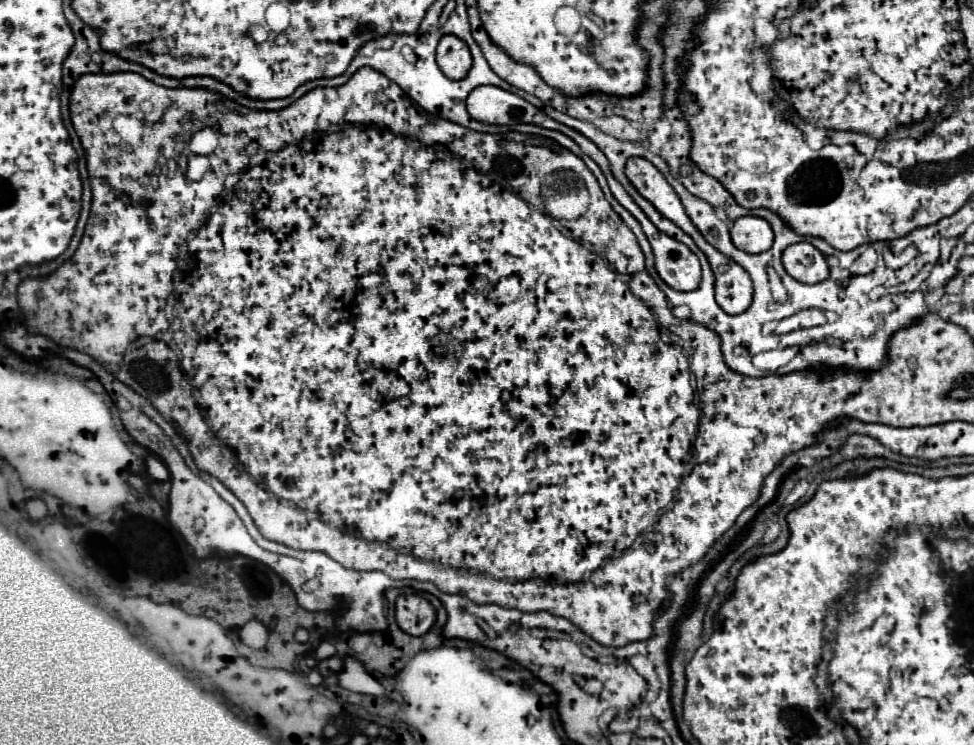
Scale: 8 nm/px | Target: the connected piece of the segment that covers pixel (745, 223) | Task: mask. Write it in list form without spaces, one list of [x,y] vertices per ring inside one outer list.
[[[740,217],[730,229],[732,243],[744,253],[762,253],[772,247],[774,233],[760,217]]]

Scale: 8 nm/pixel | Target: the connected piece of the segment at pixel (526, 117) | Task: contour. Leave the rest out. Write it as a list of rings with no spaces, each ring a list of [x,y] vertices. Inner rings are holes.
[[[492,85],[476,87],[466,99],[466,107],[472,119],[490,125],[532,123],[536,115],[536,107],[526,99]]]

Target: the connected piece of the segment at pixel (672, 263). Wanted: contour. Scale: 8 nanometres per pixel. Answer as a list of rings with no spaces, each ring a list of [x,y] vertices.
[[[560,125],[560,131],[562,131],[564,135],[568,135],[570,139],[574,139],[574,141],[580,145],[582,153],[586,153],[590,159],[594,159],[594,161],[598,163],[598,167],[602,169],[602,173],[604,173],[604,177],[606,177],[606,181],[608,181],[608,187],[610,187],[612,195],[616,197],[616,201],[618,201],[624,209],[628,209],[628,211],[638,219],[638,223],[642,225],[642,229],[644,229],[644,233],[646,233],[646,237],[648,237],[648,241],[650,241],[650,245],[652,245],[654,265],[656,265],[656,273],[660,275],[660,279],[662,279],[666,285],[670,285],[672,289],[676,289],[676,291],[694,291],[694,289],[700,285],[700,263],[698,263],[698,257],[696,257],[686,245],[682,245],[682,243],[678,243],[676,239],[672,239],[672,237],[660,233],[660,231],[652,225],[652,221],[650,221],[650,219],[642,213],[642,209],[630,199],[630,195],[624,191],[624,187],[614,179],[614,175],[610,173],[610,167],[608,167],[608,161],[606,161],[604,153],[602,153],[590,139],[586,139],[584,135],[580,135],[578,131],[572,131],[572,129],[566,127],[566,125]]]

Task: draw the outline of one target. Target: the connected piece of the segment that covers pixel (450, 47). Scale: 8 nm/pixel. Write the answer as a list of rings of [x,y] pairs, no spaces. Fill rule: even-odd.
[[[444,35],[438,43],[436,63],[448,79],[464,79],[464,75],[468,75],[468,67],[472,67],[472,55],[462,39]]]

